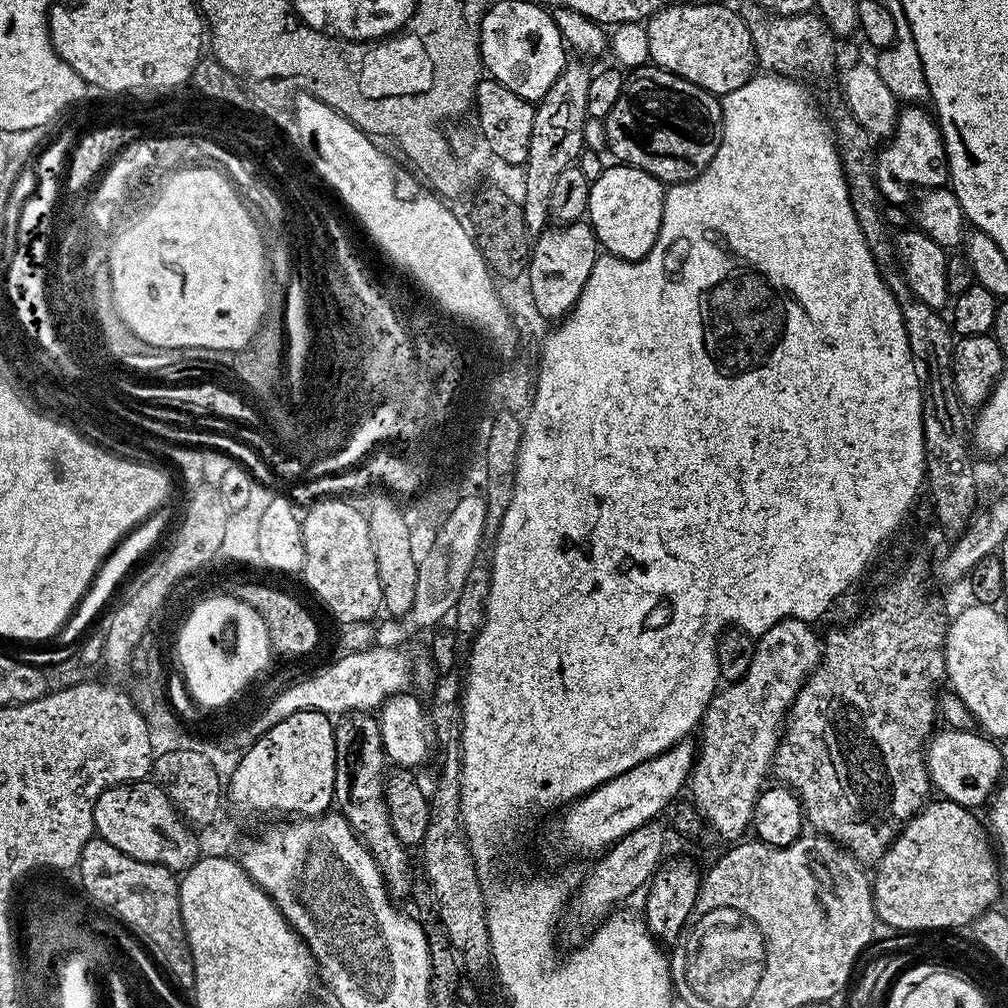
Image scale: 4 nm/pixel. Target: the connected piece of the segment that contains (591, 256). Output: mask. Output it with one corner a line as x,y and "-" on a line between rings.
575,221
573,224
566,225
558,224
537,235
526,265
526,277
528,276
526,287
542,319
558,320
571,311
585,288
586,280
599,256
600,247
596,236
591,225
585,221

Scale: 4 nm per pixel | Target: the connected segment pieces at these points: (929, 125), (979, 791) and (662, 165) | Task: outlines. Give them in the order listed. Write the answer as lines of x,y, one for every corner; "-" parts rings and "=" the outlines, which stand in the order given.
904,106
896,118
896,131
884,149
876,152
876,185
881,197
892,206
904,206
915,188
929,190
945,187
948,179
948,157
944,154
944,139
936,117
927,107
=
976,730
943,731
937,731
926,744
928,778
932,781
933,789
943,799
958,802
964,808
976,810
979,804
987,805
998,787
1002,776
1000,771
1004,768
1001,745
=
643,66
635,69
636,80
629,79
624,94
614,102
614,110
603,117
604,133
608,139
607,151
616,155
615,159
621,164
629,164
635,168
646,170
654,178
658,178
665,186
681,184
693,180
718,154
718,146
722,142
722,110
720,100
712,93
694,86
681,76
675,76
665,68

